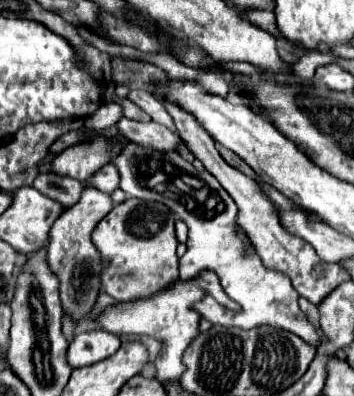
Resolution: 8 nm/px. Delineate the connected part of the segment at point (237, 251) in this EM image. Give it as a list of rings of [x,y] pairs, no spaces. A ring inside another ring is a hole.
[[[130,142],[120,156],[116,156],[112,160],[112,164],[118,166],[120,170],[120,188],[134,198],[140,200],[156,200],[156,202],[164,202],[172,212],[178,214],[178,218],[182,218],[188,226],[188,250],[186,254],[180,258],[180,278],[188,280],[188,278],[196,278],[202,270],[214,270],[222,282],[224,292],[240,304],[240,310],[228,310],[224,306],[220,306],[214,298],[204,298],[202,302],[196,304],[196,310],[202,314],[202,318],[210,320],[212,324],[220,324],[220,326],[238,326],[242,330],[252,330],[258,328],[262,324],[274,326],[274,328],[282,328],[288,332],[298,334],[302,340],[306,340],[312,346],[320,344],[320,338],[314,330],[314,326],[306,320],[304,312],[298,308],[298,292],[292,288],[292,282],[286,274],[280,274],[276,270],[268,270],[262,262],[260,256],[256,254],[246,254],[246,246],[240,242],[240,238],[236,236],[236,202],[232,202],[232,196],[220,186],[220,182],[210,174],[210,172],[198,172],[190,162],[186,162],[178,152],[158,152],[152,148],[144,148],[144,146],[136,146],[134,142]]]

